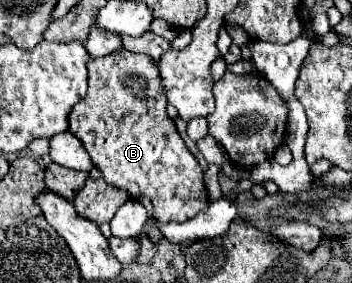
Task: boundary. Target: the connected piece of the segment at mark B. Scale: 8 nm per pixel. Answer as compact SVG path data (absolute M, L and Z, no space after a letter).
M120 49L118 53L90 61L88 93L78 105L74 105L68 117L68 131L84 143L94 167L102 173L106 183L126 189L132 201L136 201L140 195L150 197L154 205L154 219L158 223L186 221L194 217L198 209L208 209L210 203L204 185L204 171L196 157L188 151L174 121L166 115L166 103L168 101L156 63L146 55Z

